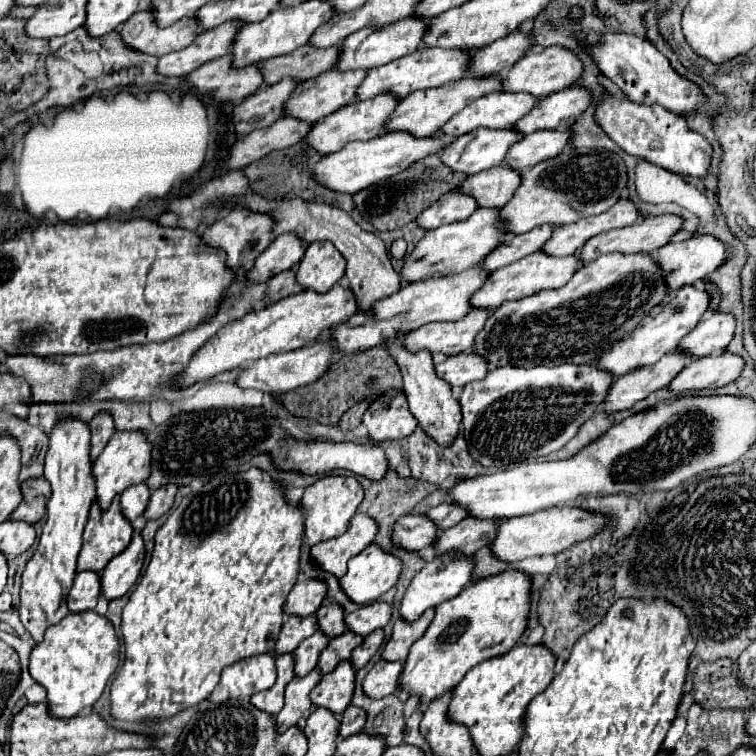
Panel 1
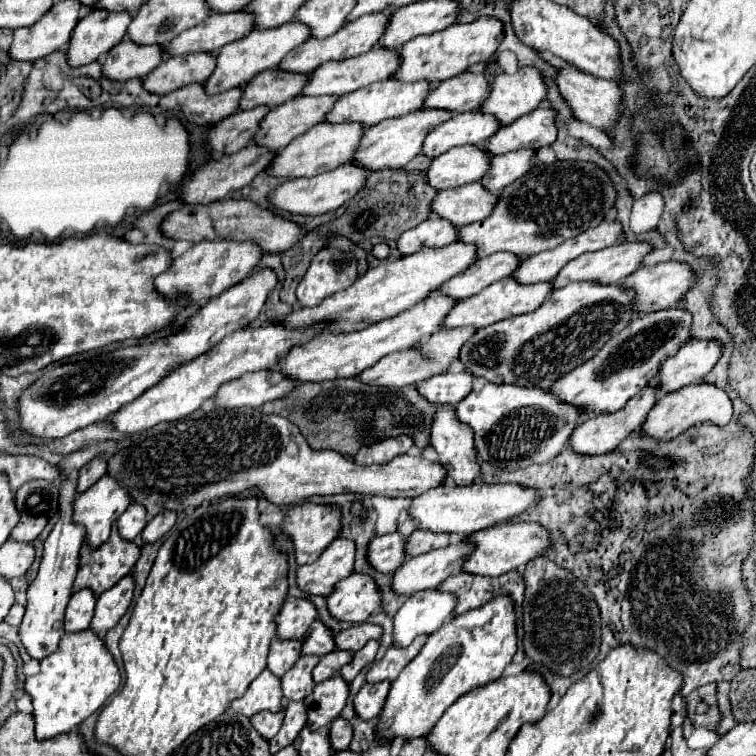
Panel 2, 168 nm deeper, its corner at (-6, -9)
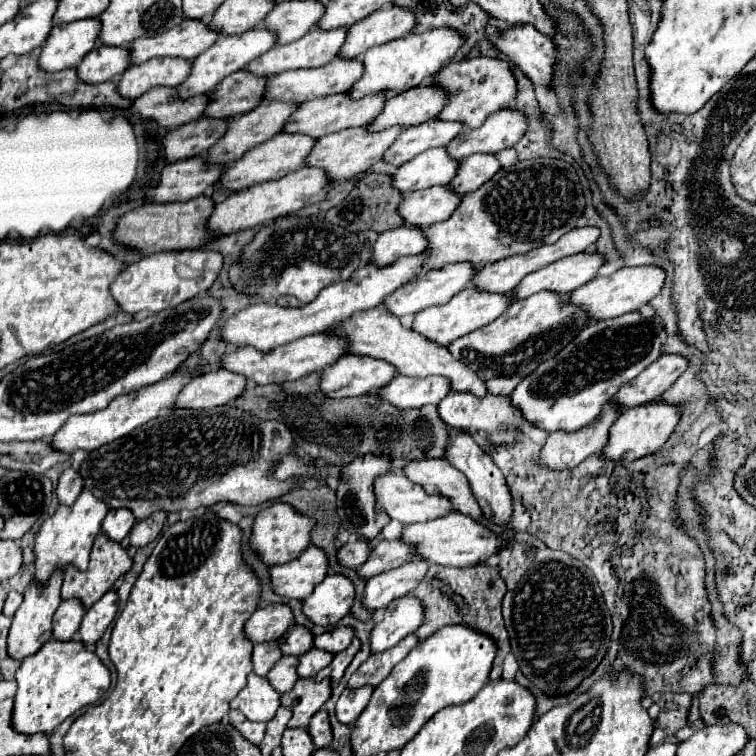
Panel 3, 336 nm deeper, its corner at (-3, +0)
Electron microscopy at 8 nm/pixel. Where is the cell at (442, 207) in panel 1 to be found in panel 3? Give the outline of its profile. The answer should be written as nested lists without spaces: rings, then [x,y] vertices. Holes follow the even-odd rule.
[[[402,225],[400,229],[386,231],[374,243],[372,263],[394,263],[400,255],[418,255],[428,247],[428,237],[420,227]]]

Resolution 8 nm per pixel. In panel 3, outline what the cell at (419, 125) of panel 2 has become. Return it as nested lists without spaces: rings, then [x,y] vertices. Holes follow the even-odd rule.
[[[368,125],[364,127],[350,127],[326,137],[320,137],[316,141],[316,147],[312,149],[312,155],[308,157],[308,165],[318,165],[328,171],[330,181],[344,181],[344,179],[354,179],[356,175],[364,173],[370,169],[374,163],[378,163],[388,147],[396,141],[396,137],[404,131],[406,127],[388,127],[382,131],[368,131]]]

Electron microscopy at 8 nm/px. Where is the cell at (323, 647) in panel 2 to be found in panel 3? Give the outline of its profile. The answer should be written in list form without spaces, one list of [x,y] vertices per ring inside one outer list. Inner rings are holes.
[[[294,625],[288,629],[288,635],[280,641],[280,649],[284,655],[304,655],[314,647],[314,635],[310,629],[302,625]]]

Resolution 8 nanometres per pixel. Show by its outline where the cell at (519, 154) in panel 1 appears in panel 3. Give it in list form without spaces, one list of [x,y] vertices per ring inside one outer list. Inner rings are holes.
[[[478,153],[470,155],[468,159],[460,161],[460,173],[456,173],[456,179],[452,179],[452,189],[460,195],[466,195],[470,191],[480,189],[486,181],[492,179],[494,173],[502,169],[496,155]]]

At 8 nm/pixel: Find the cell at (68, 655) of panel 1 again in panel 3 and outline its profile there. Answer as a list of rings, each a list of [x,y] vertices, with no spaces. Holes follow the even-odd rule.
[[[50,639],[38,653],[26,657],[16,671],[18,693],[14,697],[14,729],[20,733],[52,733],[66,717],[96,703],[110,687],[110,669],[88,651],[82,641]]]

